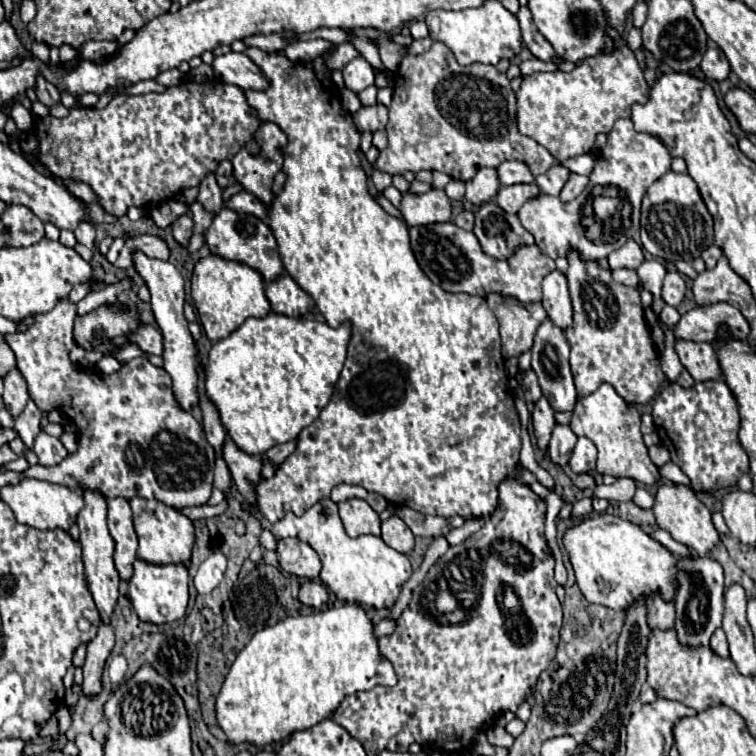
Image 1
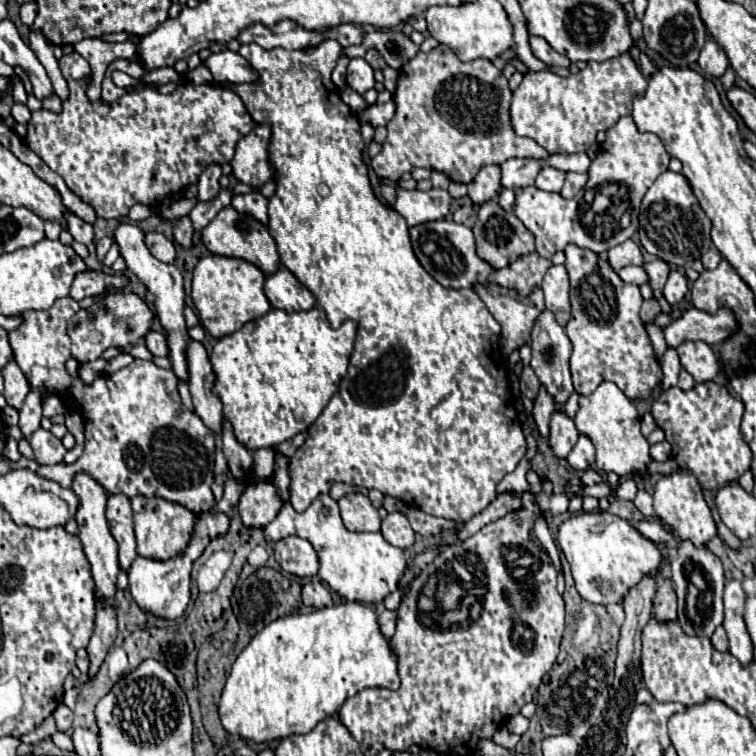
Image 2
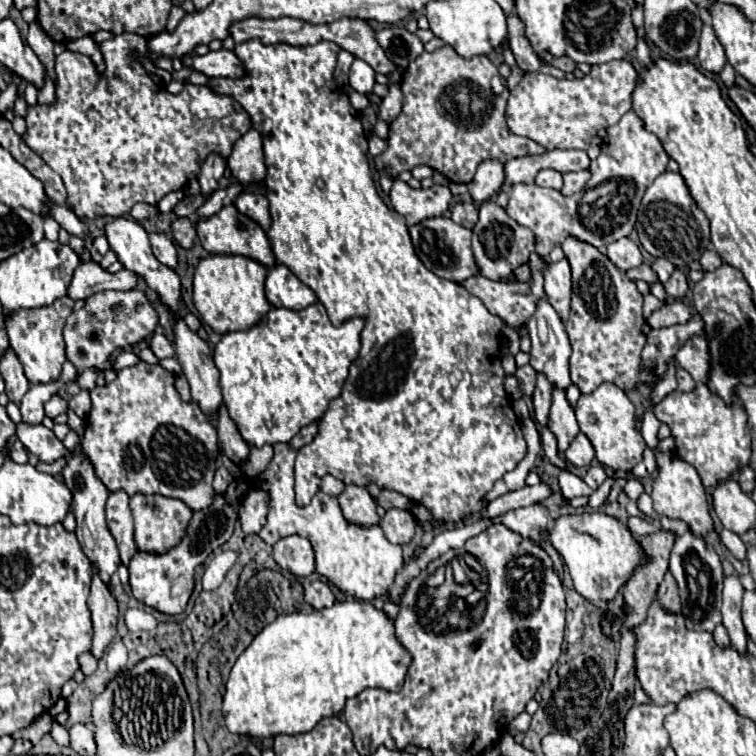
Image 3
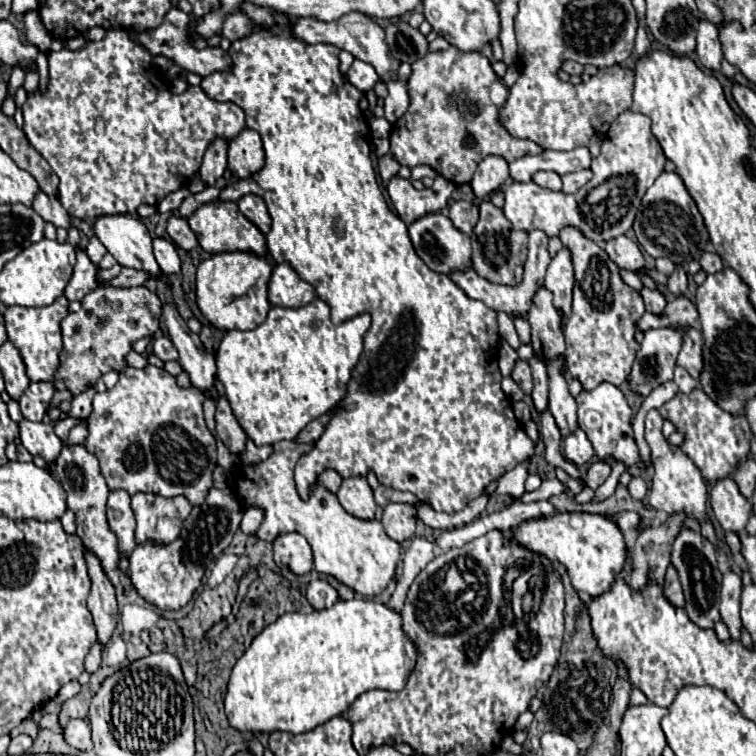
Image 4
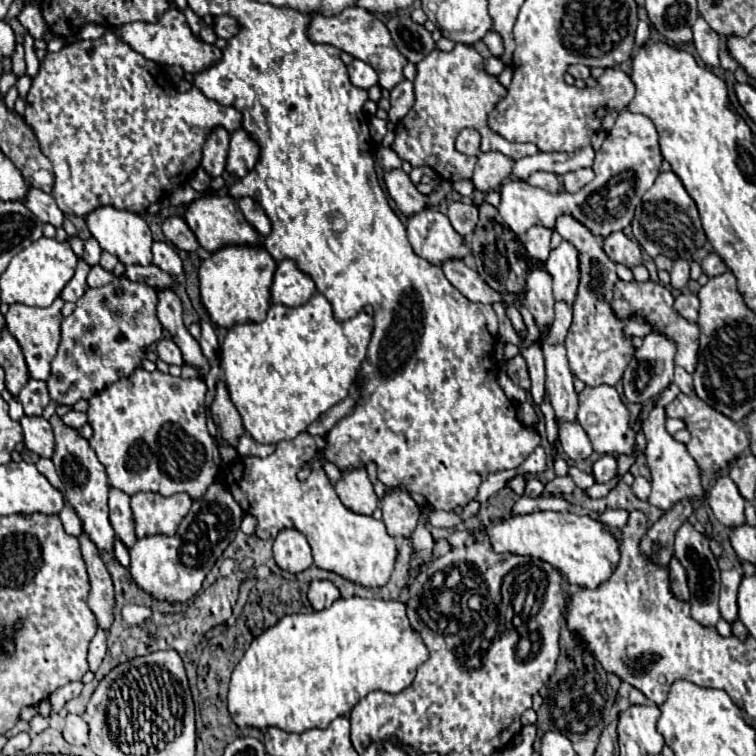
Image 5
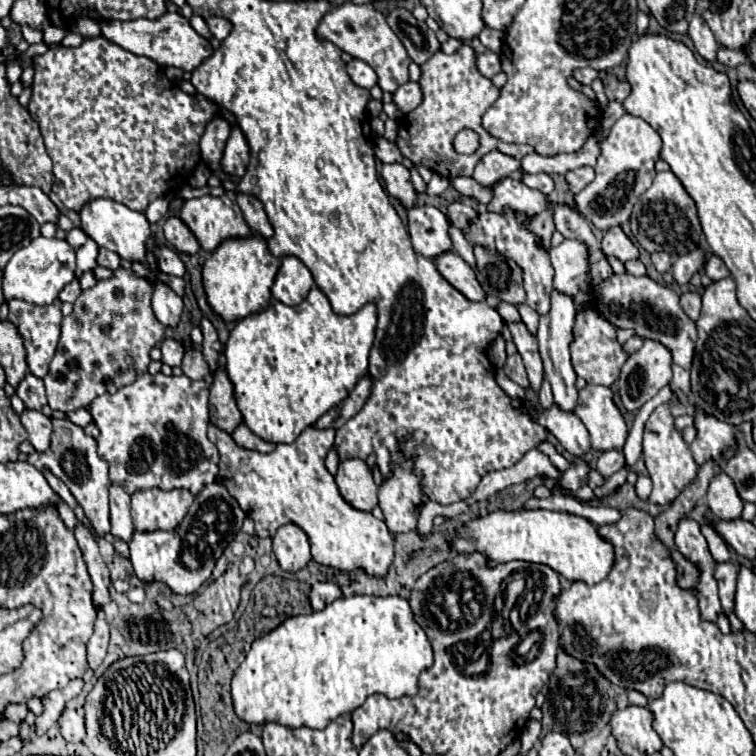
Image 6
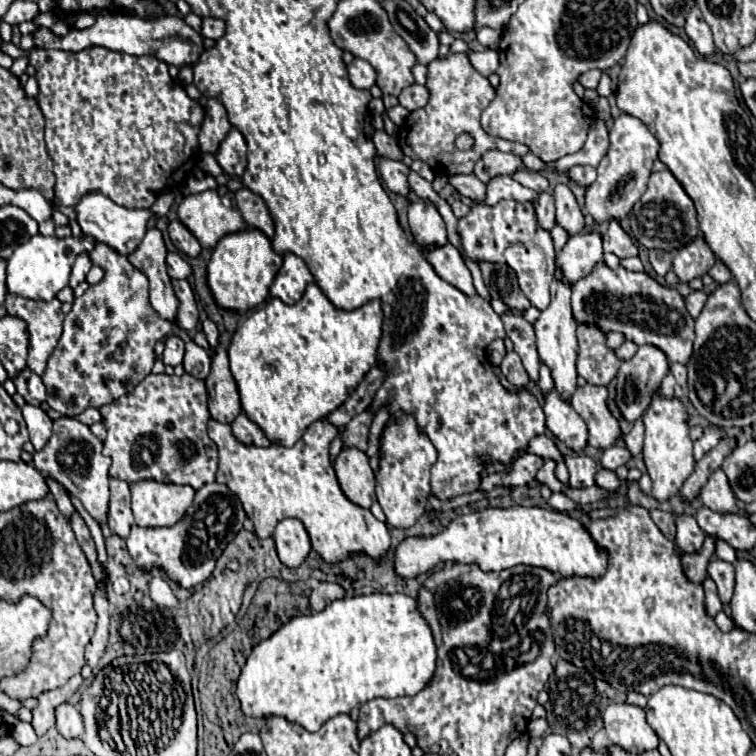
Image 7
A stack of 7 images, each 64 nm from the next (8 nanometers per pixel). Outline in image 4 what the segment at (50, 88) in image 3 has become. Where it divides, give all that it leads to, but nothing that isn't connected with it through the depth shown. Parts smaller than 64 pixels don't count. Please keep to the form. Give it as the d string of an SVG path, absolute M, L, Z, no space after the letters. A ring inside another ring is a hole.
M39 52L36 59L36 64L39 69L39 90L44 92L49 81L47 55L43 52Z

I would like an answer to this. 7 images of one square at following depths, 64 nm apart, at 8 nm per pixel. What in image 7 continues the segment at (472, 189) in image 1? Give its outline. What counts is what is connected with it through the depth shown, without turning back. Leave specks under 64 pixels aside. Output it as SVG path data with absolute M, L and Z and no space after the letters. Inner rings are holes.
M488 150L474 168L474 176L478 180L482 180L484 184L490 182L490 178L494 176L502 176L502 174L514 174L514 170L518 170L522 166L522 160L510 152L500 152L500 150Z

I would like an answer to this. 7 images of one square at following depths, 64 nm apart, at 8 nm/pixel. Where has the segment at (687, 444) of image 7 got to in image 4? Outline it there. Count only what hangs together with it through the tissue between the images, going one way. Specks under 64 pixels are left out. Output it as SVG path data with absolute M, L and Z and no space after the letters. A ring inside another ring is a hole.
M660 414L646 416L646 442L652 450L652 466L654 466L654 480L648 494L648 502L654 510L662 510L666 514L684 512L688 518L694 518L702 524L706 520L706 500L708 500L706 484L694 462L678 446L668 444L668 440L662 436L662 422L664 420Z

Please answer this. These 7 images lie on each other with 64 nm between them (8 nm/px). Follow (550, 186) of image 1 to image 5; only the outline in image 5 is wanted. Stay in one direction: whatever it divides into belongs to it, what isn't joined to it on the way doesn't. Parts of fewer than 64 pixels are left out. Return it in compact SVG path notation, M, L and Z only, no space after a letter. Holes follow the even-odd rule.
M534 172L526 182L532 186L538 186L538 188L544 188L548 192L558 192L562 186L560 178L556 174L550 174L550 172Z

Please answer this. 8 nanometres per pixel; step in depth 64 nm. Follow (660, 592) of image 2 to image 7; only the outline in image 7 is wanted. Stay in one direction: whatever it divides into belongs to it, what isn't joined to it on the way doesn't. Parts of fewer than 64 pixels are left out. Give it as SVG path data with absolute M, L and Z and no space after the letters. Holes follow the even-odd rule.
M706 536L706 542L704 542L700 552L696 552L696 554L682 554L680 556L684 574L686 574L686 578L690 582L698 582L698 584L704 582L706 566L710 562L710 556L714 556L714 540L710 536Z

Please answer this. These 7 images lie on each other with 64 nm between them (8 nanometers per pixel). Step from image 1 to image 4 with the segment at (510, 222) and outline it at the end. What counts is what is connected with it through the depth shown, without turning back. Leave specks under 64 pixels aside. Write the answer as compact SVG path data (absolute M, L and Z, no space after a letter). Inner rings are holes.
M484 200L480 204L480 220L472 230L472 264L482 278L494 284L516 286L524 274L526 244L528 244L528 232L514 230L506 220L506 216L502 214L502 210L496 208L490 200Z

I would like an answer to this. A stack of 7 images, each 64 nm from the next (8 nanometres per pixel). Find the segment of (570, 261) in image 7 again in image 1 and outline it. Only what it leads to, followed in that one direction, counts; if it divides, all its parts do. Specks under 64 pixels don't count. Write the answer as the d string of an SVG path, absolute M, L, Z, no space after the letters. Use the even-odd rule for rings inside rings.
M558 270L550 272L542 282L542 306L548 312L548 318L562 330L572 322L572 302L568 294L566 276Z

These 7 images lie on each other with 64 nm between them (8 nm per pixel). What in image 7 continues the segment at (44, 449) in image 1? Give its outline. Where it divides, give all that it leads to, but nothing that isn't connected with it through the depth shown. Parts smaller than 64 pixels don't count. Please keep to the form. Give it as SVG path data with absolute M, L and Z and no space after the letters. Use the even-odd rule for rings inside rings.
M26 404L22 408L22 416L24 416L24 422L28 426L28 432L30 432L30 442L34 444L36 450L42 450L52 434L52 420L50 416L38 408L38 406L30 406Z

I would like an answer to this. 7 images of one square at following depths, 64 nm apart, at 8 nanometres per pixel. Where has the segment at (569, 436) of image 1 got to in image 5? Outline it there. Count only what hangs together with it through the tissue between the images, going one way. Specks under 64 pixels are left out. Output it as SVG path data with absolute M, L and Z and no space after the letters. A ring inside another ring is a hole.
M556 302L556 318L548 330L546 336L542 336L542 352L544 352L544 360L546 360L546 392L550 396L550 404L556 412L556 418L562 422L574 422L576 420L576 412L578 412L578 394L574 392L572 386L572 372L568 368L568 360L566 360L566 348L564 348L564 338L568 332L568 326L572 322L572 310L566 302Z

